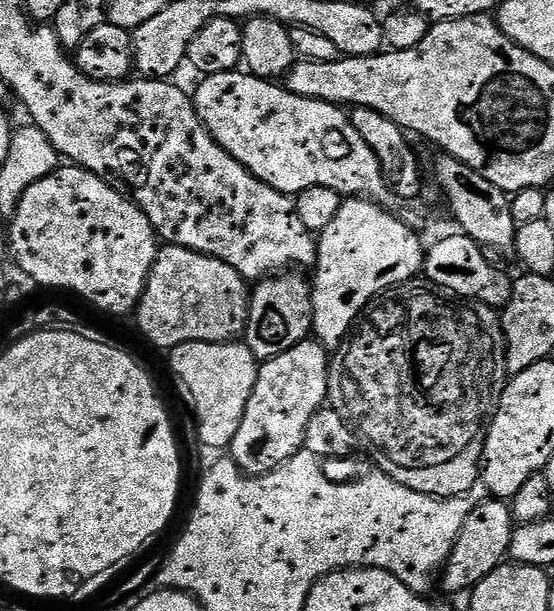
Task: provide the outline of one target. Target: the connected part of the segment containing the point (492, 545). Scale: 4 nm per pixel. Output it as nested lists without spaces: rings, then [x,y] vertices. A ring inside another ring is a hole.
[[[488,500],[483,502],[473,512],[469,512],[469,520],[461,528],[457,536],[457,544],[441,571],[441,586],[447,594],[463,594],[474,590],[489,572],[493,572],[508,561],[511,552],[511,541],[516,528],[515,515],[511,507],[503,500]]]

